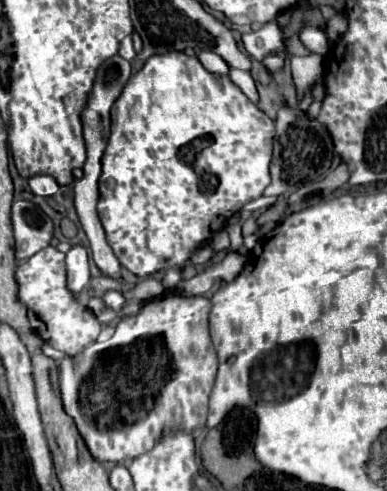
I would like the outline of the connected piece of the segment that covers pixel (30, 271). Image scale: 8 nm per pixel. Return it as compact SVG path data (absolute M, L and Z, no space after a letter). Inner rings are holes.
M47 246L33 254L29 260L21 262L17 266L17 284L19 284L19 296L29 308L29 320L35 332L53 348L63 350L69 356L79 354L87 344L95 342L101 324L97 318L85 308L73 292L67 288L67 272L65 272L65 254L61 254L57 248Z

